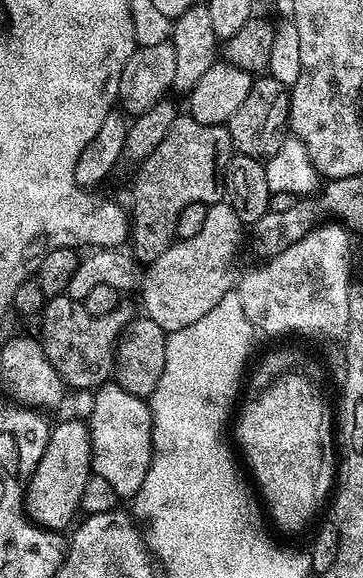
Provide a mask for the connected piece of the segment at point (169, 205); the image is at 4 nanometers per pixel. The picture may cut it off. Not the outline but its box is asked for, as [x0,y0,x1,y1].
[129,113,232,264]

